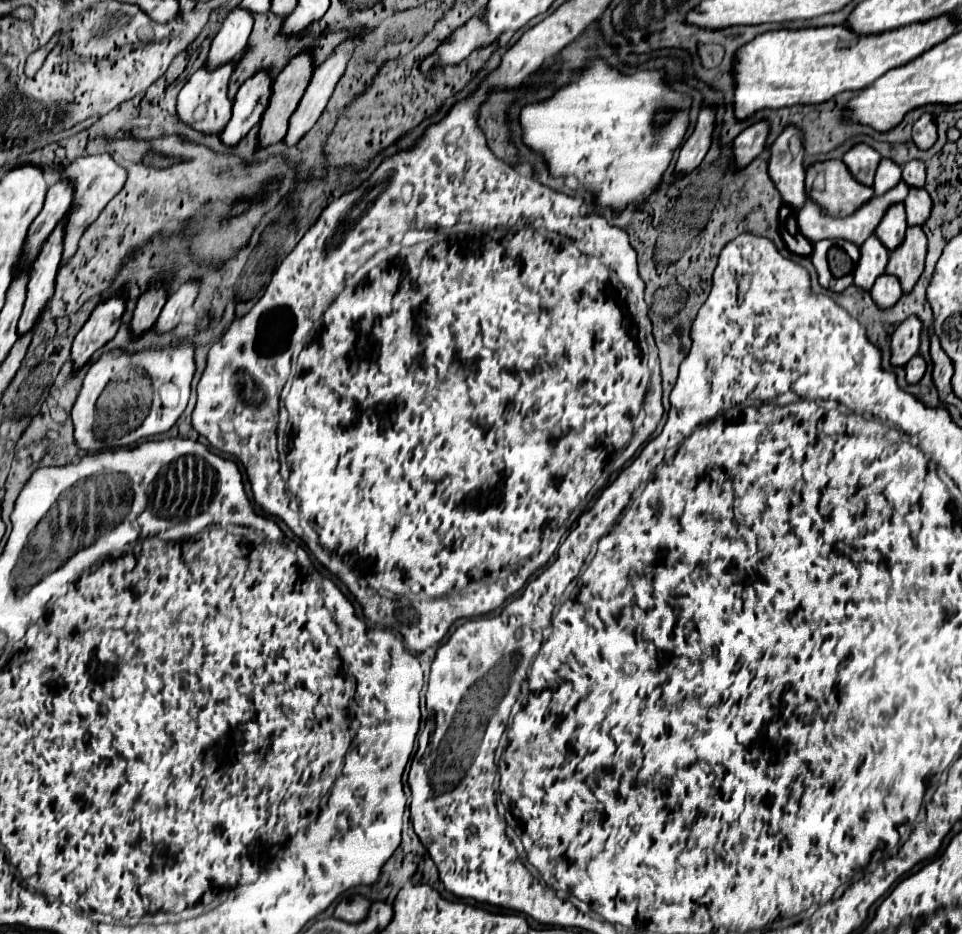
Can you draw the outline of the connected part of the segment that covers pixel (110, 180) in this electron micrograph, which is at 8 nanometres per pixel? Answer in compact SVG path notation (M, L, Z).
M82 156L78 160L74 160L66 170L64 170L66 178L74 178L74 210L70 212L70 218L66 218L66 238L62 238L62 266L66 260L70 260L76 250L78 250L78 240L84 234L84 230L88 228L88 224L92 224L98 214L104 210L104 206L122 190L124 182L126 182L126 170L120 168L110 156Z

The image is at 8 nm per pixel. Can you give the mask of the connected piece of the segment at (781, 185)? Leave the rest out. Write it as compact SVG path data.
M786 126L770 144L768 174L782 194L784 204L798 210L804 202L804 150L802 130Z

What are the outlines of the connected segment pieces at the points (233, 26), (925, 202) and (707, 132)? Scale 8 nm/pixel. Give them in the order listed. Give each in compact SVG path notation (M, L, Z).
M244 8L230 10L220 32L212 40L206 68L214 70L226 62L232 62L238 54L242 54L246 50L246 42L252 32L252 24L254 18L248 10Z
M926 188L922 190L910 190L910 194L906 196L906 214L908 214L908 224L924 224L924 220L930 216L930 208L932 208L932 200L926 192Z
M706 106L702 108L694 134L682 144L678 162L676 162L676 172L678 174L688 174L694 168L700 166L702 158L706 156L712 138L714 138L714 128L716 128L716 106Z

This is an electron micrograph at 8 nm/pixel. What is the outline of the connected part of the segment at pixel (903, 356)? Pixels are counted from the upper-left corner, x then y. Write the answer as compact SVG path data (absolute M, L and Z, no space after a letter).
M916 316L906 318L894 334L892 334L892 364L906 364L914 354L918 353L920 335L922 334L922 320Z

